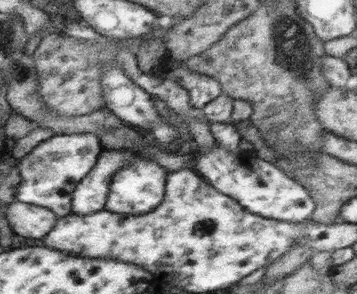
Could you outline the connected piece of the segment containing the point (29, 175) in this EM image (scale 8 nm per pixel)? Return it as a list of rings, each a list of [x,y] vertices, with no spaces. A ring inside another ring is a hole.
[[[57,134],[40,143],[21,159],[23,183],[19,185],[17,197],[20,202],[47,207],[60,218],[74,214],[74,193],[99,163],[104,151],[103,143],[96,134]]]

